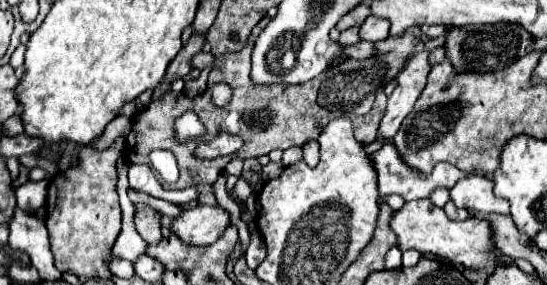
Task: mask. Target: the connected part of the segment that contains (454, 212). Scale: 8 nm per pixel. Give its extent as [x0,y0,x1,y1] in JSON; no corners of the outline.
[443,201,469,221]

